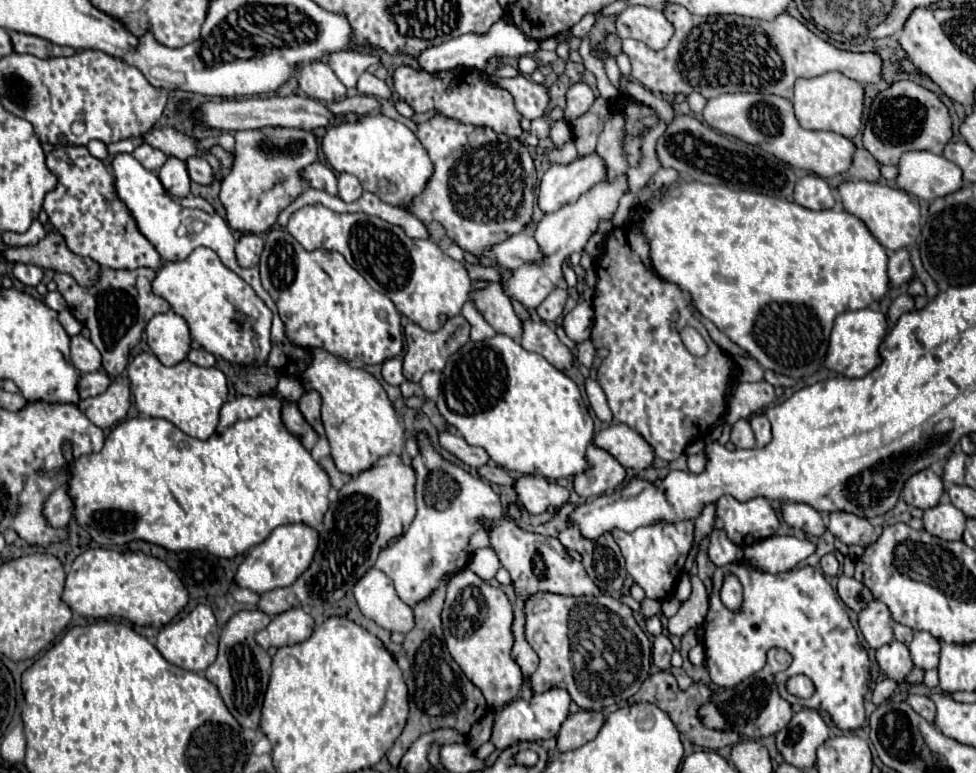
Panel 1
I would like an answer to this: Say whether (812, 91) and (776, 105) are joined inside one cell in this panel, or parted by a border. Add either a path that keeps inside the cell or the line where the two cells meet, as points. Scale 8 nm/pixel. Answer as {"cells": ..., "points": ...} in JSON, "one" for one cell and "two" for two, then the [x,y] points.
{"cells":"two","points":[[791,100],[796,118],[802,128],[808,130],[827,130],[852,139]]}

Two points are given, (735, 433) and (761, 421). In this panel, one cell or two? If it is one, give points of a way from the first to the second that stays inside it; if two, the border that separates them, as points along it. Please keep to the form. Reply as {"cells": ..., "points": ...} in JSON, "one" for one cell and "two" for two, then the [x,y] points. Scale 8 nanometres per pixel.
{"cells":"two","points":[[749,419],[750,426],[754,431],[756,447]]}

